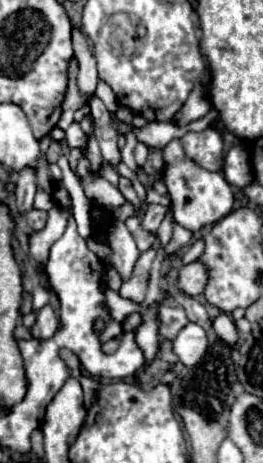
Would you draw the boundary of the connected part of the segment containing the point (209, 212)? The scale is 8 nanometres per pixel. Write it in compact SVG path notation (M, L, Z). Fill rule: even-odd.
M173 139L165 149L163 149L163 159L167 163L167 173L165 173L165 185L169 189L171 195L171 203L173 203L173 211L175 211L175 221L189 229L191 233L199 233L203 227L217 223L219 219L223 219L225 215L229 215L233 211L233 191L229 187L229 183L225 181L223 175L219 173L209 173L201 167L197 167L193 161L189 161L183 155L183 149L179 145L177 139Z

